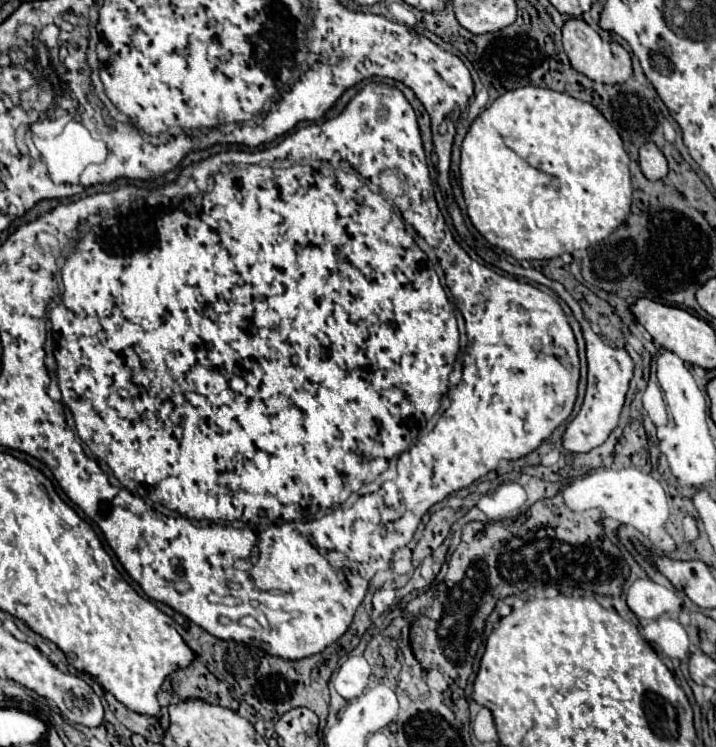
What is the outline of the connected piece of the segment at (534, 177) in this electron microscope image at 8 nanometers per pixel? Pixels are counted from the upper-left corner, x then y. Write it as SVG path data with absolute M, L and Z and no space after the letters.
M524 86L510 90L496 98L470 126L464 142L462 142L462 162L460 162L460 186L466 200L468 218L472 220L474 228L496 248L504 250L506 254L514 256L516 260L546 260L556 258L564 252L574 252L582 248L590 248L598 242L602 242L606 236L610 236L628 216L630 202L632 202L632 184L630 184L630 170L628 170L630 158L624 150L620 134L612 128L612 124L596 110L592 104L586 104L582 100L576 100L564 92L554 92L550 88L538 88L538 86Z

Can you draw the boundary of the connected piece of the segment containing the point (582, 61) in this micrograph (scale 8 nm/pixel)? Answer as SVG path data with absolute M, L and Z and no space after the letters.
M572 18L562 26L562 44L570 58L572 68L582 72L584 76L604 82L604 84L620 84L626 82L632 76L632 60L630 54L614 40L604 40L590 24L586 24L582 18Z

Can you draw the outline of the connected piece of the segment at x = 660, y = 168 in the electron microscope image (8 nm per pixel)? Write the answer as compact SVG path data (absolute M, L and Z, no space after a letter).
M654 142L640 146L640 168L648 180L662 180L668 174L668 162Z

